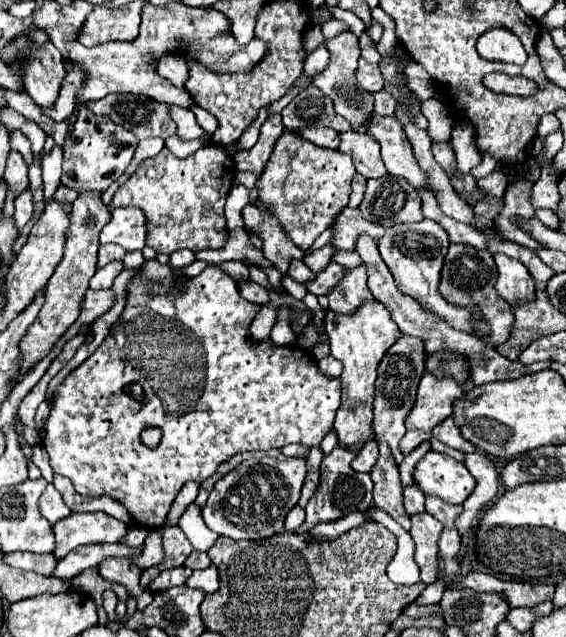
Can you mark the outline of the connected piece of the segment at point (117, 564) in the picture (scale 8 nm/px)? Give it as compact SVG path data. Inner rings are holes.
M107 557L103 559L99 565L99 575L107 581L113 583L121 583L125 585L127 593L131 593L133 597L137 597L137 609L143 609L145 605L149 605L149 601L153 601L153 595L149 591L143 591L139 587L139 577L141 577L141 569L131 561L131 559L121 559L121 557Z

